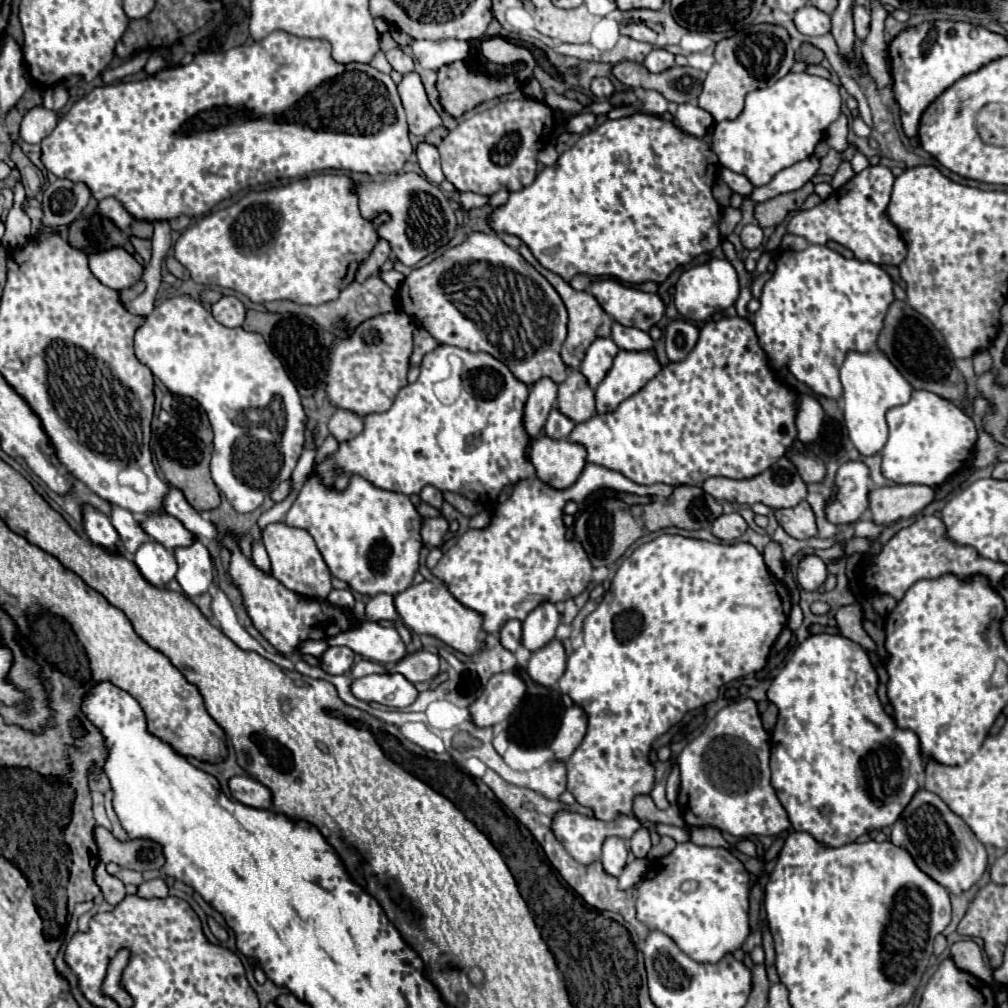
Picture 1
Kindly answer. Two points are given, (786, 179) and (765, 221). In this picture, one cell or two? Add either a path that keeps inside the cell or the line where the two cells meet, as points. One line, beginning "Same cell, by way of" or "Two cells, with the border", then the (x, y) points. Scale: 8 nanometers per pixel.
Two cells, with the border (755, 204), (763, 203), (784, 193), (796, 191), (796, 189), (800, 189), (806, 183), (811, 182)

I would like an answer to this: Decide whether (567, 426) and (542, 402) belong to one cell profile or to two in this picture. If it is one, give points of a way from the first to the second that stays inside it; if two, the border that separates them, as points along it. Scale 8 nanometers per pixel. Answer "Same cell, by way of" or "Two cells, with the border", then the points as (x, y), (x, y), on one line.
Two cells, with the border (542, 433), (548, 415), (550, 414), (550, 411), (553, 409), (553, 406), (557, 404)

